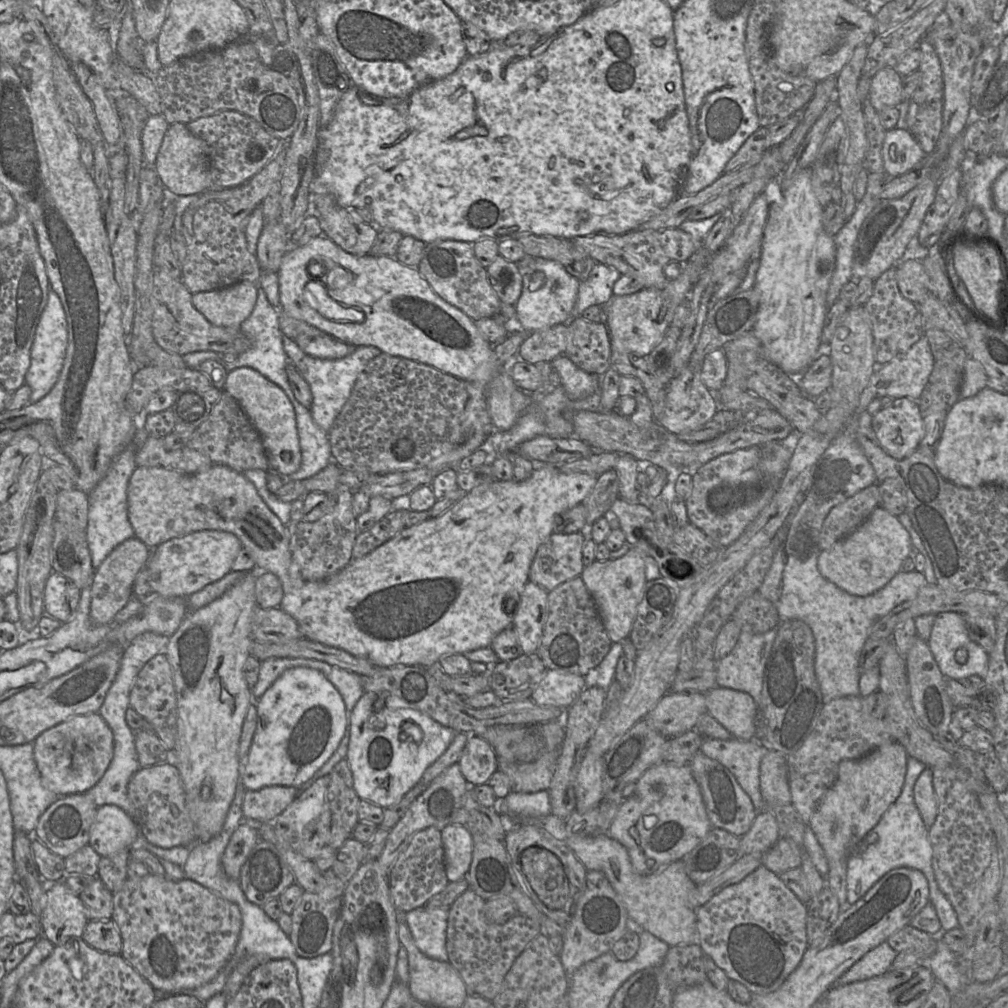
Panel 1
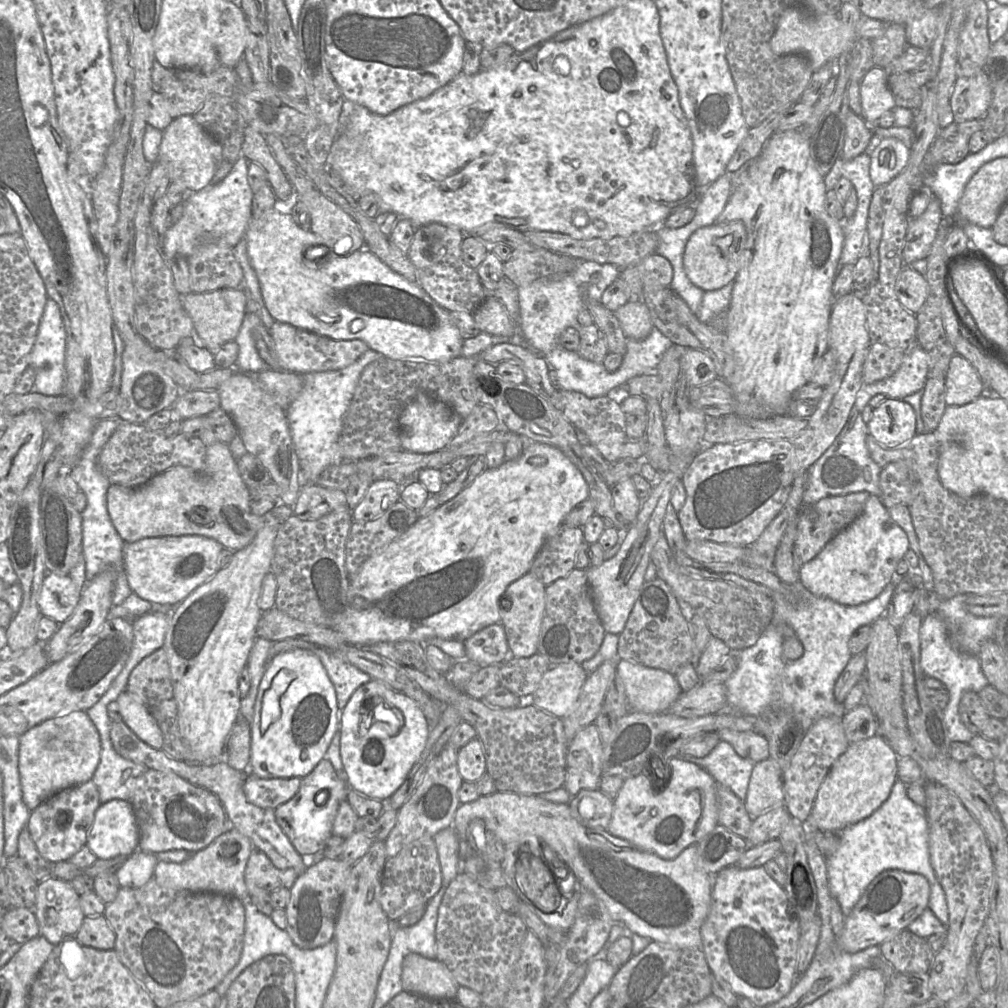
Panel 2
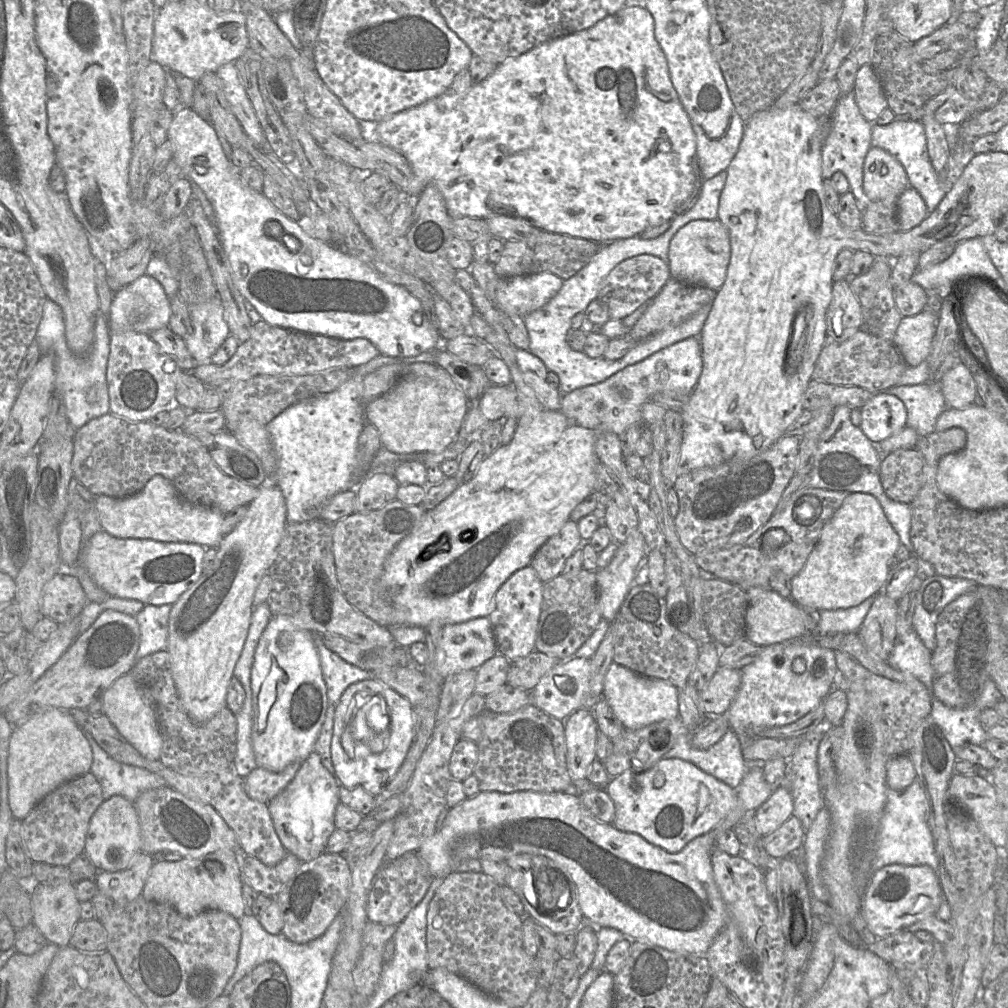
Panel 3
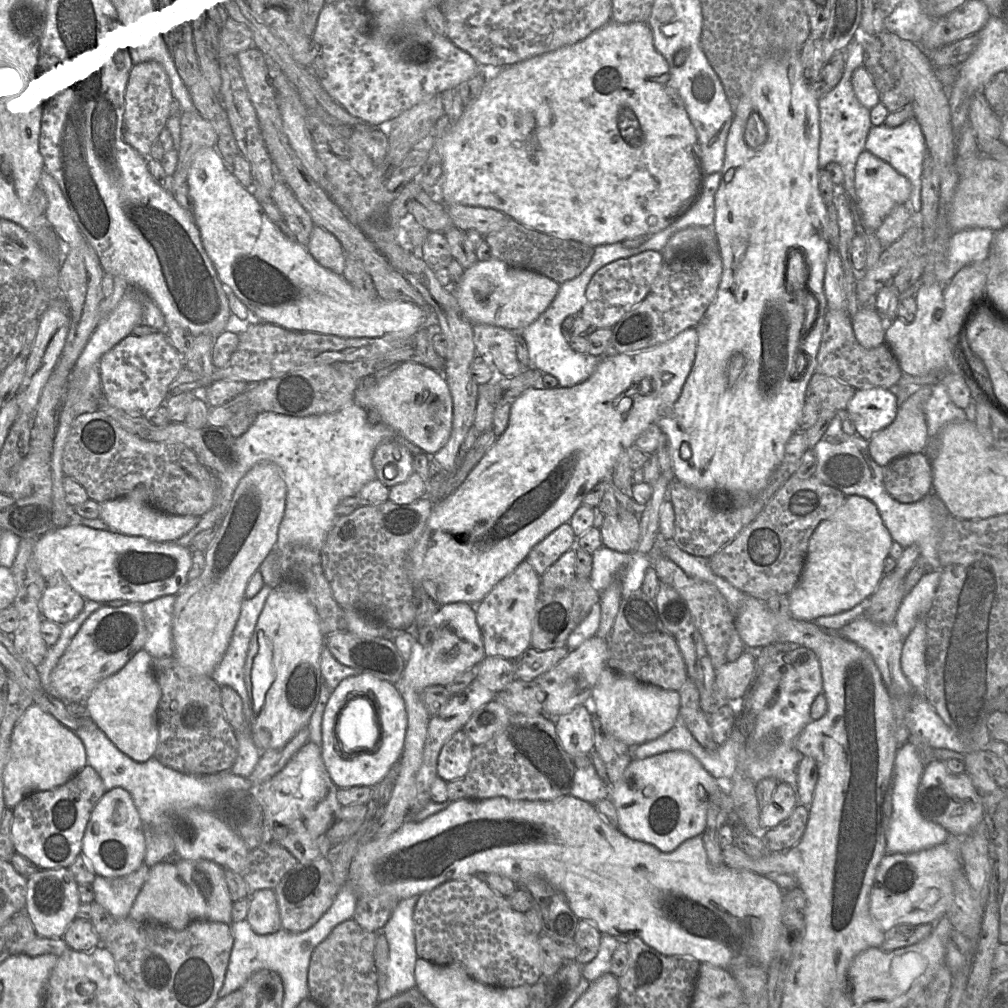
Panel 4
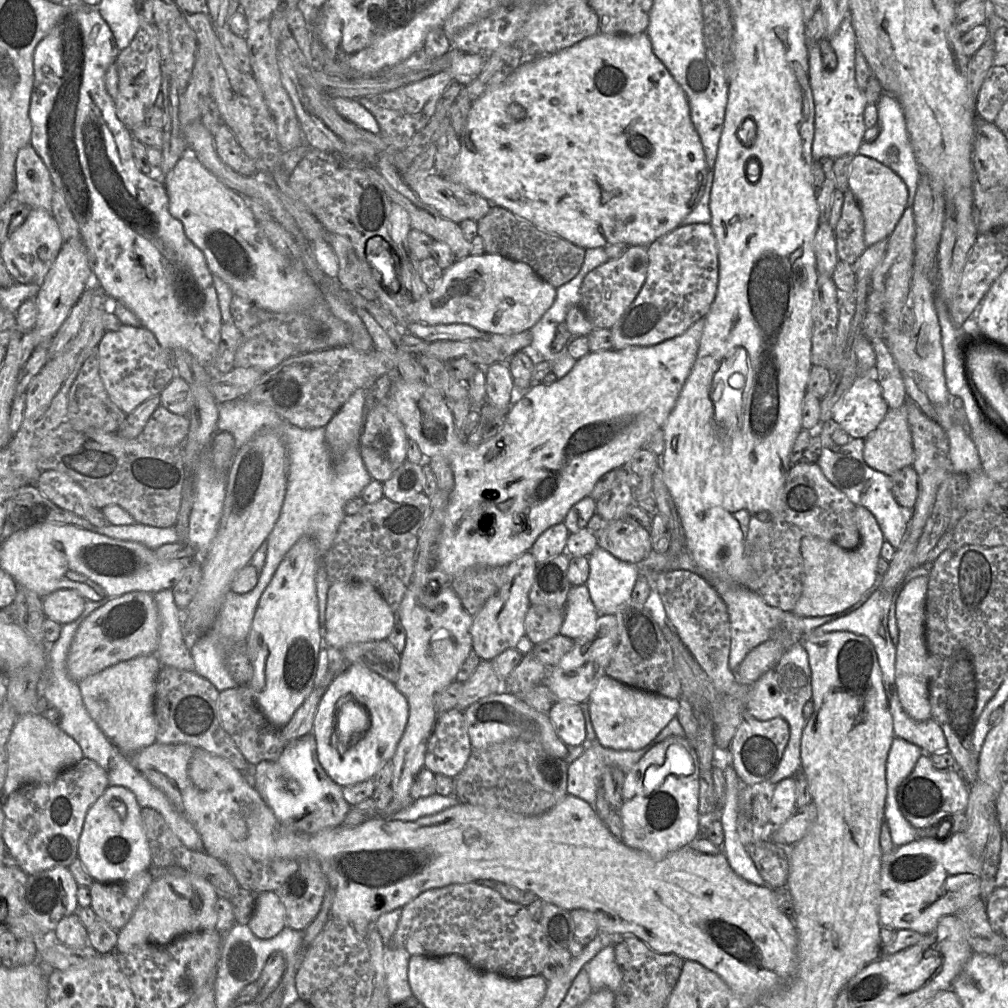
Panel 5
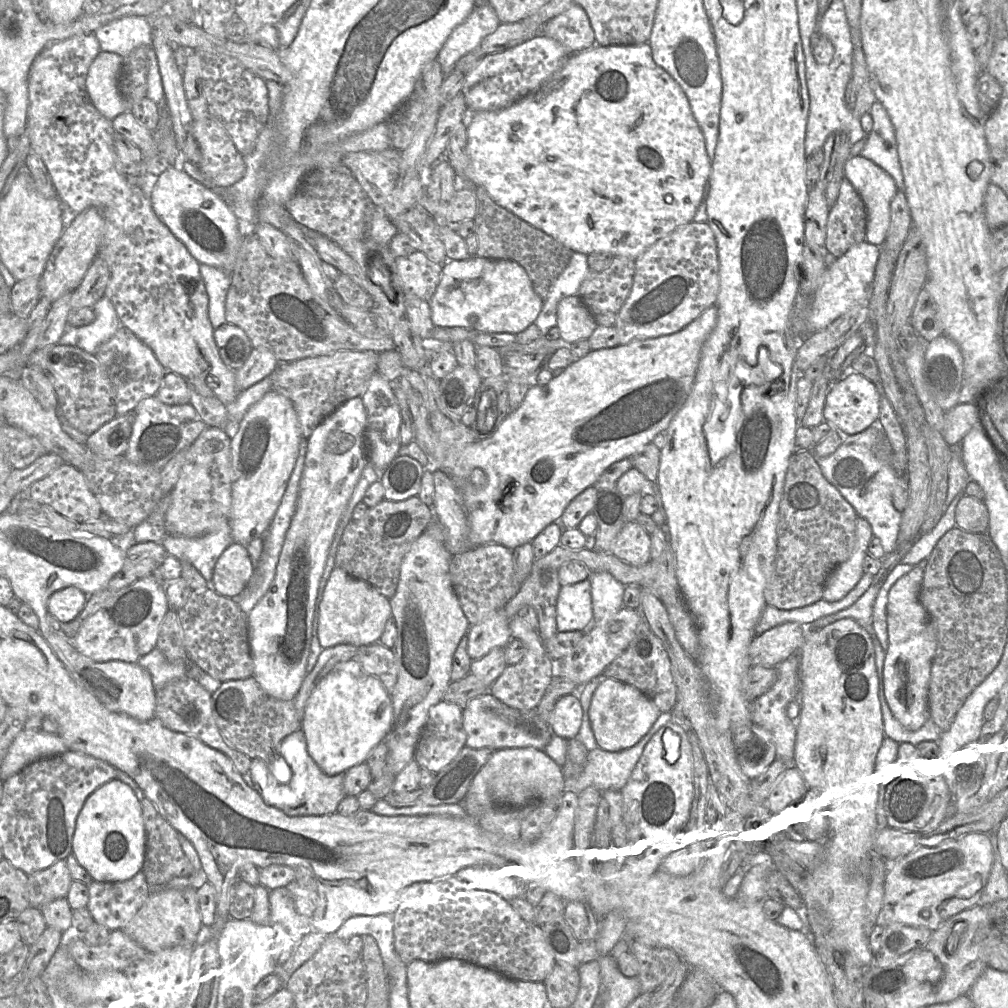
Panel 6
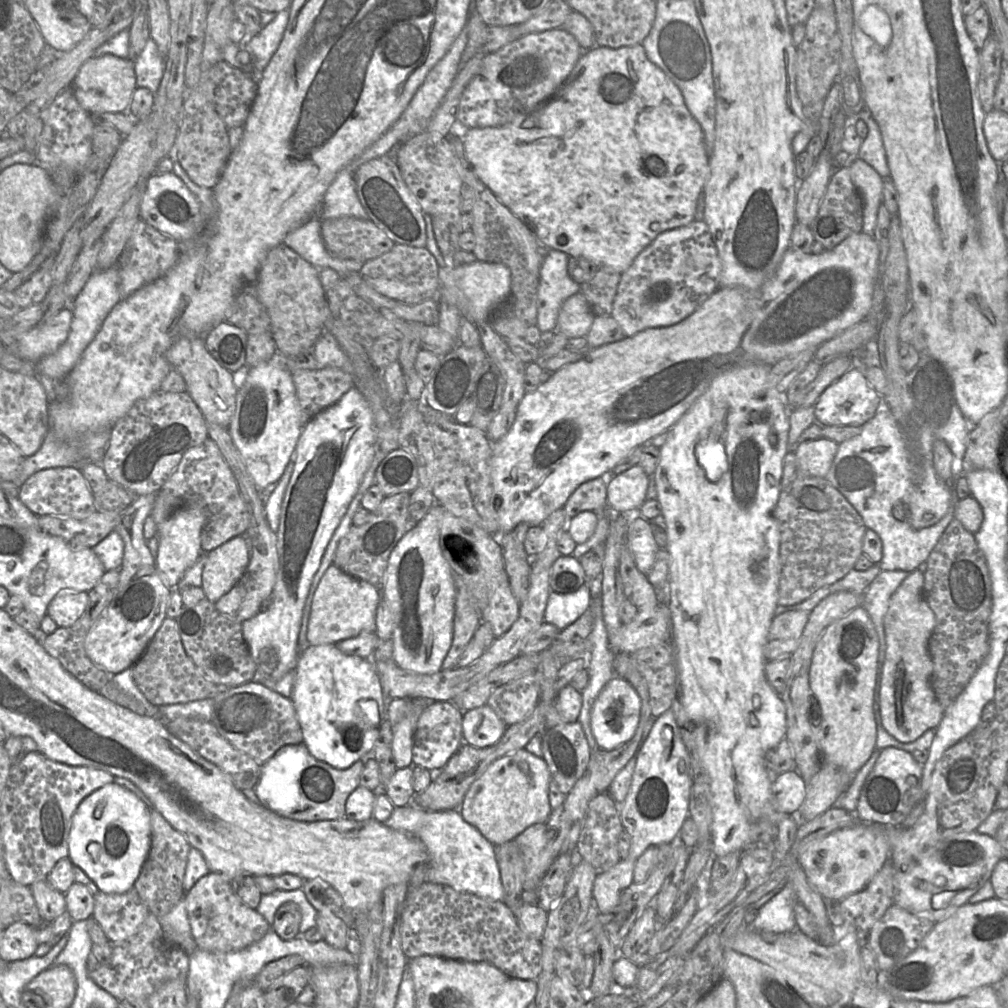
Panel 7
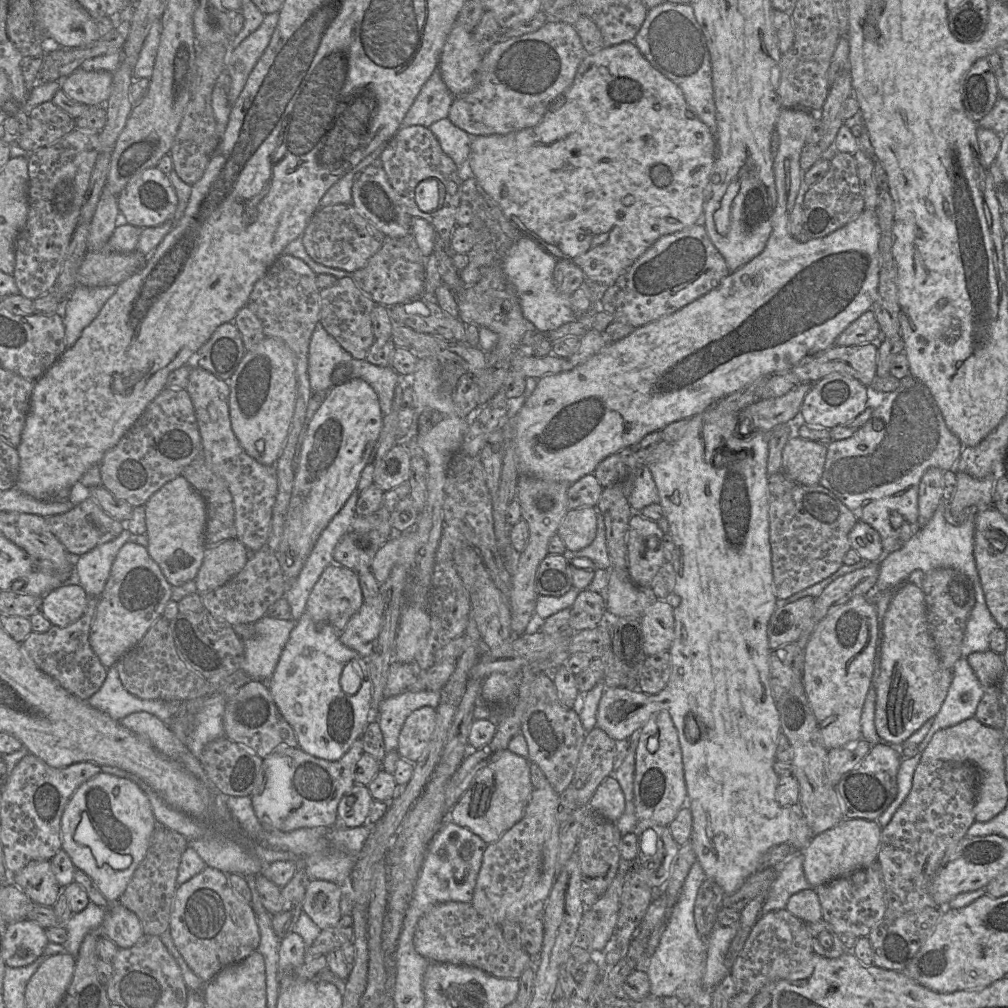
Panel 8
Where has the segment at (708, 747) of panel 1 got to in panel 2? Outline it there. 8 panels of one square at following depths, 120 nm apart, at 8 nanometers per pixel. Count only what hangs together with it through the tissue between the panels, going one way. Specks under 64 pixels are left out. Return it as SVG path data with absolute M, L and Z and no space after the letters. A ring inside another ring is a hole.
M720 740L704 757L682 754L677 757L699 765L717 783L727 786L740 799L745 799L752 770L756 763L739 756L730 743Z

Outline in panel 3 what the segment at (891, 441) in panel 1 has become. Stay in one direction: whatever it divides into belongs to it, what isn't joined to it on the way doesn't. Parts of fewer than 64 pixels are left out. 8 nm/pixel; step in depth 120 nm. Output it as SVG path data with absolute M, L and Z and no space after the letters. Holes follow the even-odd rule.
M875 393L860 410L860 428L874 444L879 444L907 426L907 409L903 401L893 394Z

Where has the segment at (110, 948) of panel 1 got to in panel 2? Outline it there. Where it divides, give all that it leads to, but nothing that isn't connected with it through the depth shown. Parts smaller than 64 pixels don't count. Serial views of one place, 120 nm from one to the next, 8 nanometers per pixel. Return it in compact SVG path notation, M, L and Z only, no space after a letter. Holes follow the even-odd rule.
M103 915L85 916L74 937L87 947L99 950L114 950L115 933Z

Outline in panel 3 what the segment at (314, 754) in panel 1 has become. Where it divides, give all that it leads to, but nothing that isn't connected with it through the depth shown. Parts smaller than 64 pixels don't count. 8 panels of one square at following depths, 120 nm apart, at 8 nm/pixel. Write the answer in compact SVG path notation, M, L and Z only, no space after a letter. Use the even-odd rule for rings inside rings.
M275 615L257 643L251 667L251 690L252 747L258 767L279 772L294 762L304 761L314 750L328 707L326 684L314 643L315 635L321 636L297 627L292 616Z

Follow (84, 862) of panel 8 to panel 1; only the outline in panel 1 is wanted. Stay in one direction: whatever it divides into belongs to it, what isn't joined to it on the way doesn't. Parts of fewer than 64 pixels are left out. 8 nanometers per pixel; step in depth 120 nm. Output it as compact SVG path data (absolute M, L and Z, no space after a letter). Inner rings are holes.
M116 805L97 808L88 845L100 856L107 857L138 845L139 827L135 820Z

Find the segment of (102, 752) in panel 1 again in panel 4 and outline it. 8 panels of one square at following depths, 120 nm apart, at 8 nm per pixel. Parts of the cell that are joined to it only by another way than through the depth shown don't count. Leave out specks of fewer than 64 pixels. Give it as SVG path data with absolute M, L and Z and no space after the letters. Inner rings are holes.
M32 704L25 710L11 735L9 757L3 774L6 807L13 810L26 796L65 784L86 765L86 750L75 732L38 705Z

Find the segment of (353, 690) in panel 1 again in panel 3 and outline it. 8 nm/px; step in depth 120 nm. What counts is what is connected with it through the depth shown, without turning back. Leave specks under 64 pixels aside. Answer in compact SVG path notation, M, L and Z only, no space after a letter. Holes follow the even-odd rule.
M315 635L314 643L319 654L329 703L336 705L348 686L373 676L372 672L346 662L327 648L321 636Z

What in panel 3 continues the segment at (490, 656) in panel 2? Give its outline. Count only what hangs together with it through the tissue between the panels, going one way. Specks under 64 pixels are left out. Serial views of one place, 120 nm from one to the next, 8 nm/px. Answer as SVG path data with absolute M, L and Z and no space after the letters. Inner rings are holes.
M477 617L466 622L446 624L435 651L435 672L443 679L469 669L478 669L484 662L497 654L497 644L488 617Z

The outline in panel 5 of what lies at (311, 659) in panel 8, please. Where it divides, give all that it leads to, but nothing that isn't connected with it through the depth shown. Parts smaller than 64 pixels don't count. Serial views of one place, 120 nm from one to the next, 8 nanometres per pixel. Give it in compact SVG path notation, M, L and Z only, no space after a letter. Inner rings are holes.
M348 664L344 671L336 674L323 692L314 717L312 734L316 740L317 759L328 776L341 787L373 779L385 762L391 760L405 730L409 713L409 705L405 696L400 693L394 683L360 664ZM347 700L354 700L368 710L371 727L366 736L355 742L343 744L336 730L336 715Z

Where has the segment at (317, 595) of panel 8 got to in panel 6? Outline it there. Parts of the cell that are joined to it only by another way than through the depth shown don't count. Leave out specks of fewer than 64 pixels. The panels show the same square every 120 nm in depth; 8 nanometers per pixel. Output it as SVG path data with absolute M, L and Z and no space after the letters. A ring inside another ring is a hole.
M335 566L330 573L320 602L318 639L323 649L338 644L357 647L379 642L387 620L392 616L390 601L366 581L351 577Z

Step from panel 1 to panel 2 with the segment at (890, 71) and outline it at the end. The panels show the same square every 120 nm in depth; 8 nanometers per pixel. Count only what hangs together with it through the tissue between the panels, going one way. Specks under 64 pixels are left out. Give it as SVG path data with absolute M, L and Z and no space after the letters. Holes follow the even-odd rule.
M873 67L860 82L860 99L861 117L872 128L883 114L895 109L895 99L881 67Z

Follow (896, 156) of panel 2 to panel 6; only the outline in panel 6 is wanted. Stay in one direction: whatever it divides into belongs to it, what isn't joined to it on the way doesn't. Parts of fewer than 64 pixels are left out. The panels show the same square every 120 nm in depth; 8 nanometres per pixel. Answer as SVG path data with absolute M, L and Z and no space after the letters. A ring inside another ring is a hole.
M862 155L851 156L844 164L844 176L861 196L866 207L866 240L882 247L890 224L890 204L898 188L891 175Z

